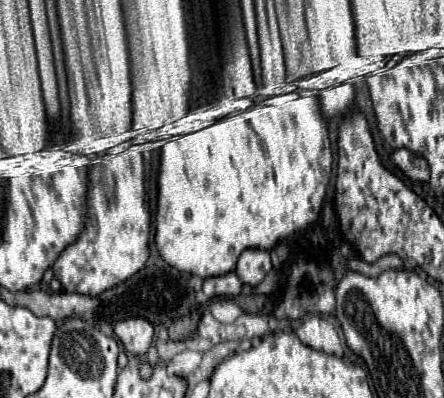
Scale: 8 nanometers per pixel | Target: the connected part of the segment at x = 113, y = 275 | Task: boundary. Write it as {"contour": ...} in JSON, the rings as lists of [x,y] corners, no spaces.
{"contour":[[[146,142],[130,146],[116,156],[104,154],[102,162],[92,168],[84,230],[76,242],[66,246],[52,266],[54,276],[66,292],[98,296],[146,266],[150,256],[150,210],[144,190],[142,152],[150,152],[158,146],[160,142]]]}

